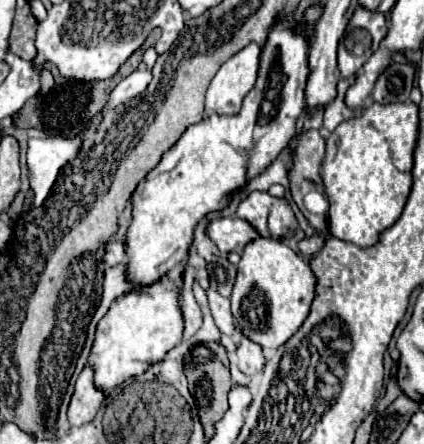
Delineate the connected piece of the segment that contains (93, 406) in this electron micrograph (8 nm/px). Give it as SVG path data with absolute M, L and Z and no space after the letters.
M85 366L83 372L79 374L79 380L75 384L75 394L71 398L69 412L67 412L71 426L83 426L93 422L101 404L107 398L107 394L95 386L93 376L95 372L89 366Z

